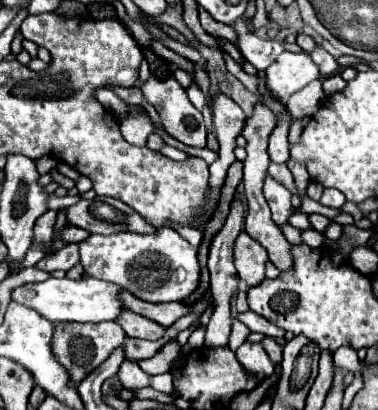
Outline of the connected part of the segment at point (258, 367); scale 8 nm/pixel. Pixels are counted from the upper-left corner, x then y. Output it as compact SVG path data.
M245 341L237 351L237 359L241 361L241 365L253 373L253 375L263 375L263 377L269 377L275 367L269 359L269 355L265 353L265 349L261 347L261 343L251 343L251 341Z

